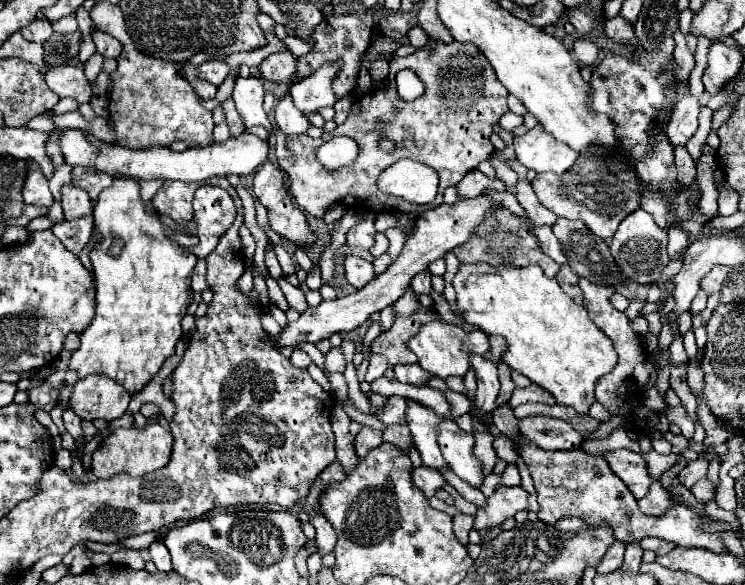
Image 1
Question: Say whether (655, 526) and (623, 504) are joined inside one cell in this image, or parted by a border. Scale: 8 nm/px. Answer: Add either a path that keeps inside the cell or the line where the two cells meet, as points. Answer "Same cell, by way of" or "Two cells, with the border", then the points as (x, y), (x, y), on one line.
Same cell, by way of (653, 531), (637, 518)

